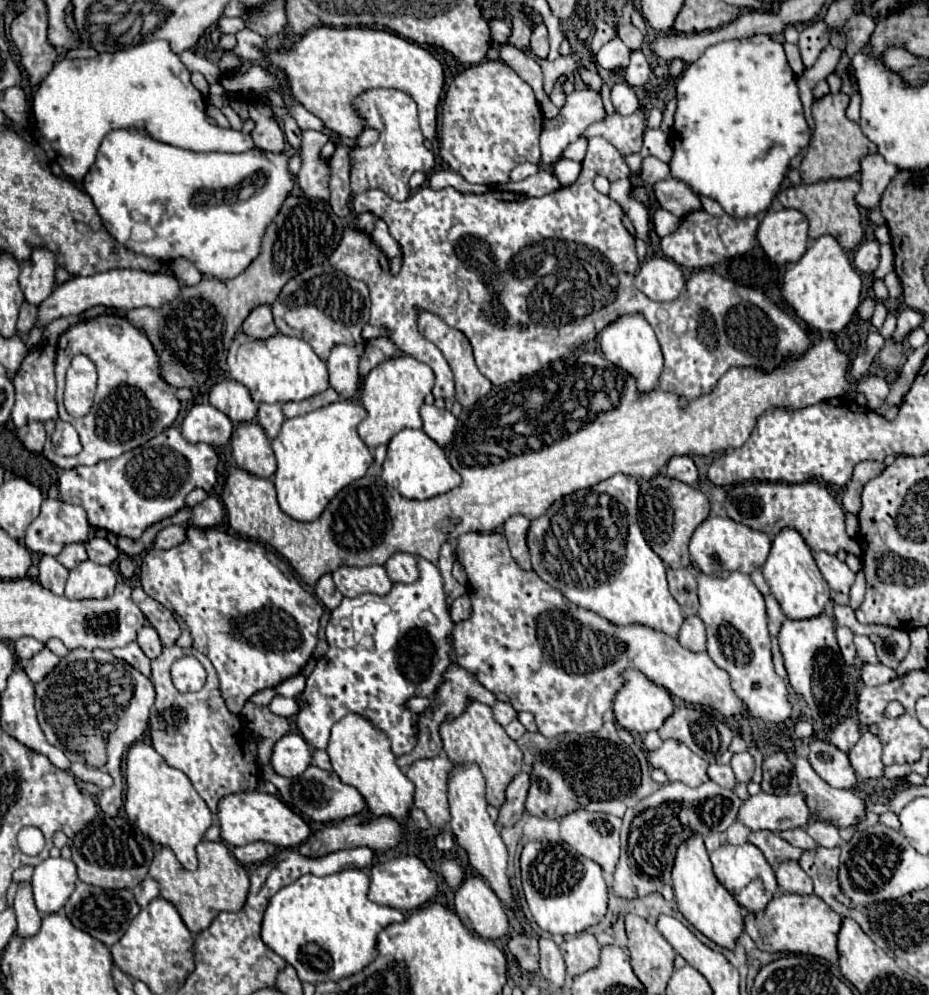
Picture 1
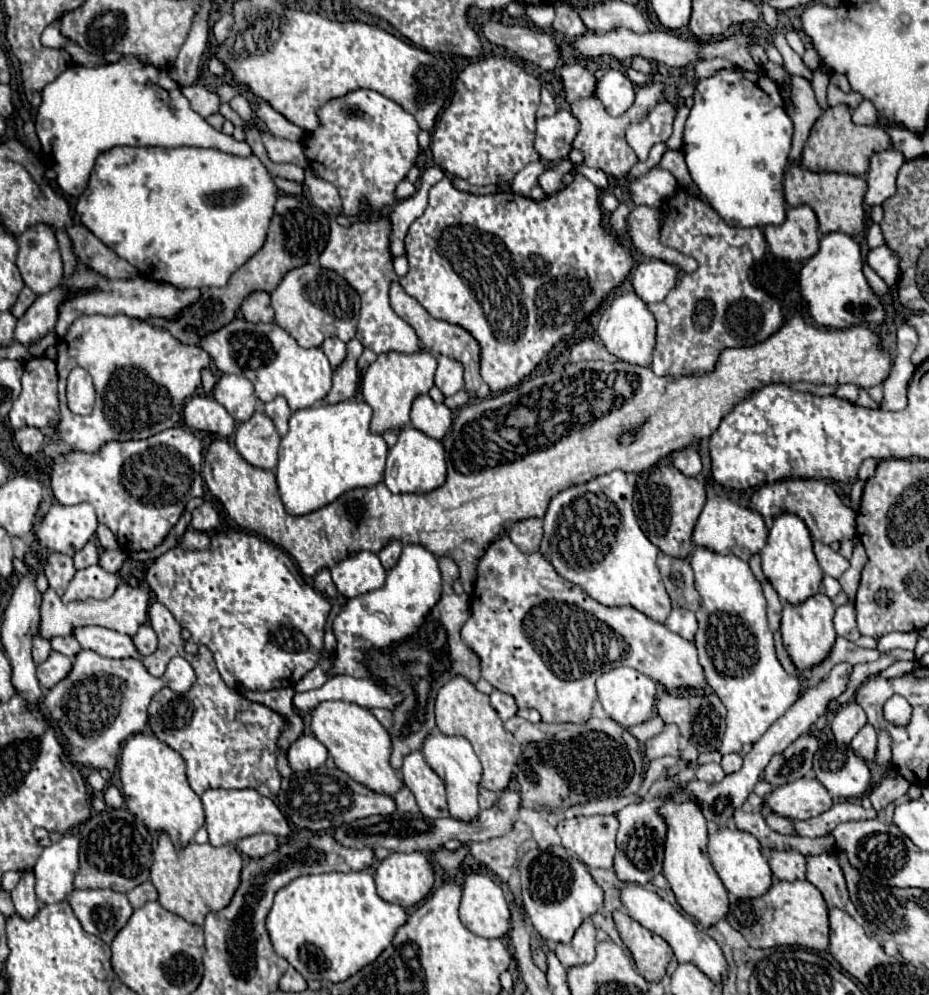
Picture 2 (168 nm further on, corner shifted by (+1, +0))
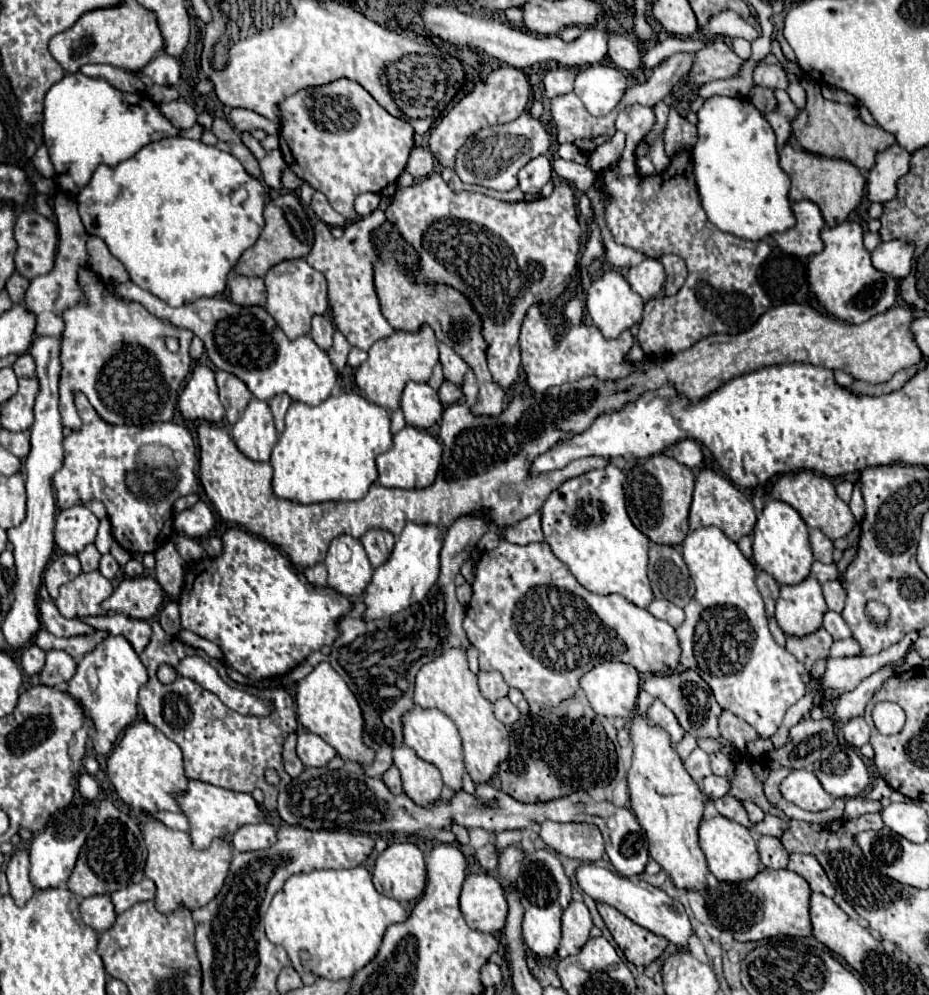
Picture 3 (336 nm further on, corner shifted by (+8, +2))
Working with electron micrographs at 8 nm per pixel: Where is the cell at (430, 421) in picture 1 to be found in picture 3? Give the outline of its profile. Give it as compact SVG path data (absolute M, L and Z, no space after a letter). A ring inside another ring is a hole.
M409 381L401 395L401 409L405 423L417 429L429 429L441 419L443 407L437 397L437 391L427 383Z

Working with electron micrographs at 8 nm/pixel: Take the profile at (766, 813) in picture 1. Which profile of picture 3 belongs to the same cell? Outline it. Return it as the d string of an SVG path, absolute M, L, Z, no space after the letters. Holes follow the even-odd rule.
M807 769L791 771L781 783L781 793L787 801L805 811L825 811L833 805L833 797L823 789L815 773Z

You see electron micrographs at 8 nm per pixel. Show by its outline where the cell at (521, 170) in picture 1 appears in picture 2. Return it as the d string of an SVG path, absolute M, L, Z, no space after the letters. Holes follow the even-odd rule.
M540 161L526 165L526 167L516 175L516 179L512 181L512 191L518 193L518 195L528 197L530 191L532 191L532 187L536 187L536 181L538 181L538 177L540 177L542 171L544 171L544 165L542 165Z

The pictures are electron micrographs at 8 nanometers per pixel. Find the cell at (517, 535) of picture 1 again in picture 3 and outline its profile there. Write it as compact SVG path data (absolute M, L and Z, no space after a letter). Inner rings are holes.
M533 513L533 515L525 517L523 521L507 527L505 539L509 543L517 543L517 545L529 545L529 543L535 543L535 541L543 541L541 515Z

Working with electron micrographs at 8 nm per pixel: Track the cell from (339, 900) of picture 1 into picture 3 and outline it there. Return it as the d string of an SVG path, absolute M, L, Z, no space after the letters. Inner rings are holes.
M365 867L351 869L315 869L309 873L291 875L283 889L273 897L269 911L265 915L265 931L269 941L281 945L297 973L313 973L327 979L349 979L363 965L367 965L379 951L385 929L391 923L401 923L407 919L405 909L399 901L381 895L373 883L371 873Z

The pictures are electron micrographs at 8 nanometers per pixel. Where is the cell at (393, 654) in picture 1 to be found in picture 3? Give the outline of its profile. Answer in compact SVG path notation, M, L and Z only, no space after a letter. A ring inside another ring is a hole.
M407 523L403 533L395 541L395 549L385 565L375 569L371 583L365 589L365 621L391 617L397 611L407 609L415 601L421 601L439 577L439 551L443 547L445 531L439 525Z

